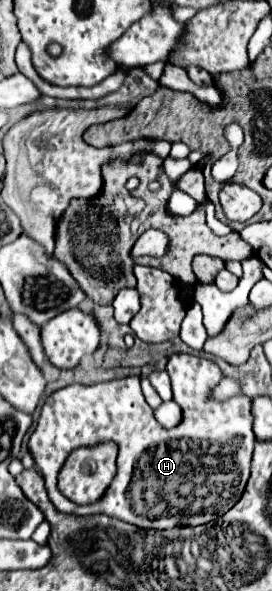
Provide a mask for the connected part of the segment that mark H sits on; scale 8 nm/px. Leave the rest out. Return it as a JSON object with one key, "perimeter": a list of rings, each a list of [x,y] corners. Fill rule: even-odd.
{"perimeter":[[[180,352],[172,354],[166,365],[173,392],[173,400],[182,410],[182,420],[176,428],[162,428],[156,420],[151,407],[146,402],[142,389],[141,379],[136,376],[126,376],[126,378],[116,378],[108,382],[98,382],[98,384],[70,384],[62,390],[56,390],[50,394],[42,406],[40,420],[28,440],[28,450],[42,472],[46,480],[46,490],[52,500],[52,504],[68,514],[76,516],[90,516],[90,514],[108,514],[114,516],[122,522],[134,524],[138,528],[154,528],[154,530],[166,530],[174,526],[198,526],[216,520],[224,512],[228,512],[240,499],[247,481],[250,477],[250,467],[256,437],[252,432],[252,400],[248,396],[234,396],[224,402],[212,400],[212,388],[218,386],[222,380],[222,370],[218,368],[216,362],[208,358]],[[92,440],[104,442],[112,440],[118,444],[118,470],[116,476],[106,492],[106,496],[98,504],[88,504],[88,506],[78,506],[70,502],[66,496],[60,496],[56,488],[56,474],[60,472],[66,456],[74,448],[82,446],[92,446]],[[218,442],[226,444],[242,444],[233,457],[232,448],[222,448]]]}

